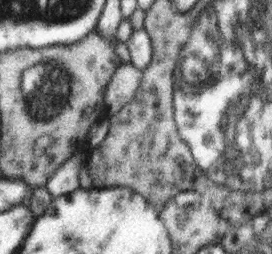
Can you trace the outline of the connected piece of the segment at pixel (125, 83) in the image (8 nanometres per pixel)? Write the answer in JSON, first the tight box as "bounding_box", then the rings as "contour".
{"bounding_box":[104,63,143,116],"contour":[[[121,63],[120,67],[113,71],[104,93],[104,105],[110,116],[132,101],[139,89],[143,72],[130,63]]]}

